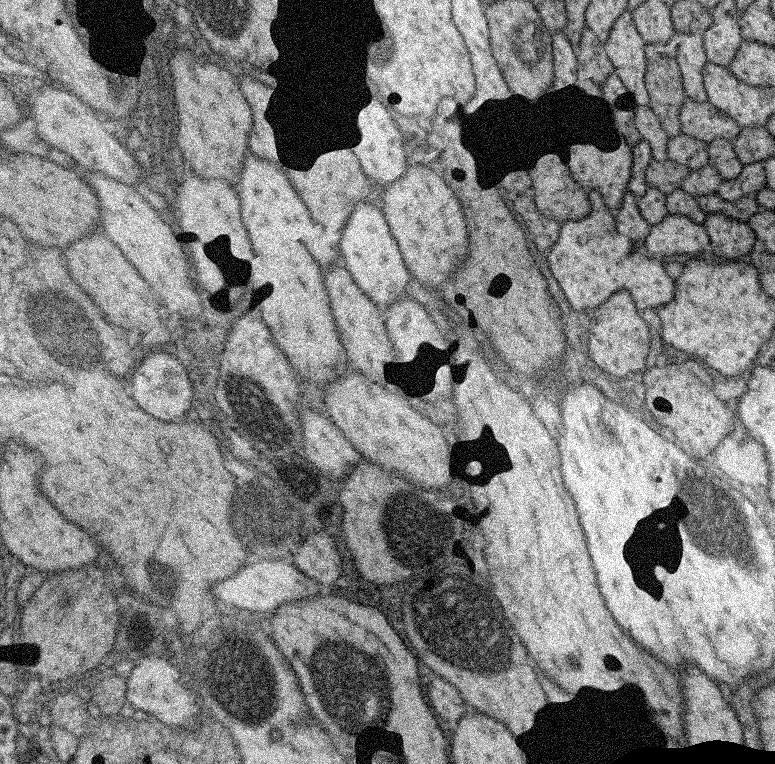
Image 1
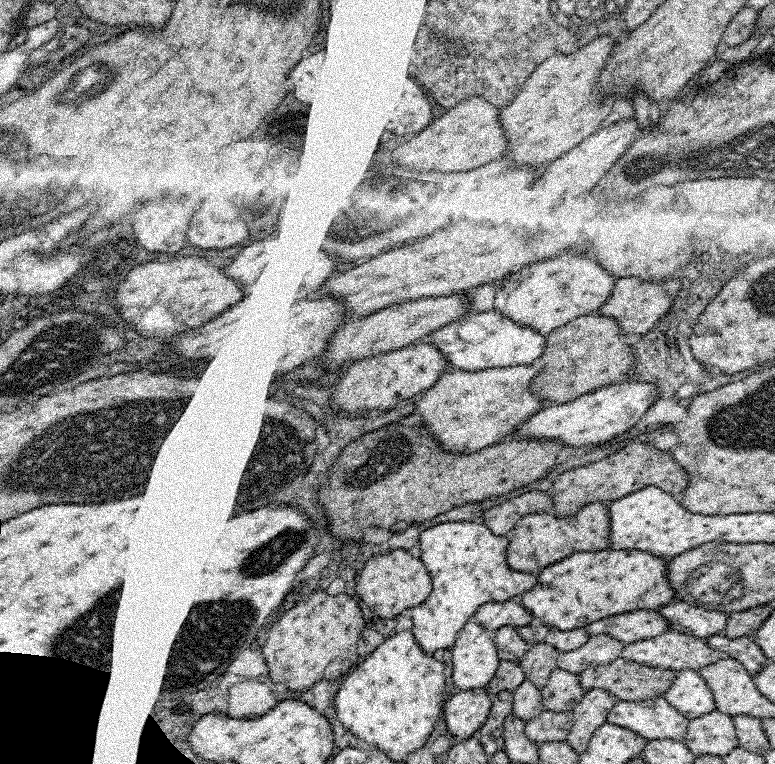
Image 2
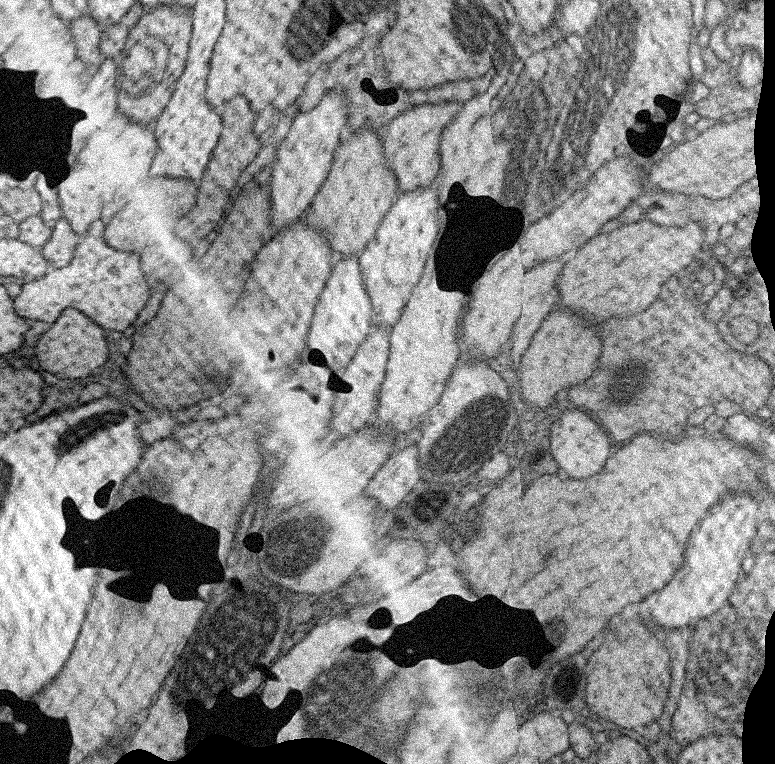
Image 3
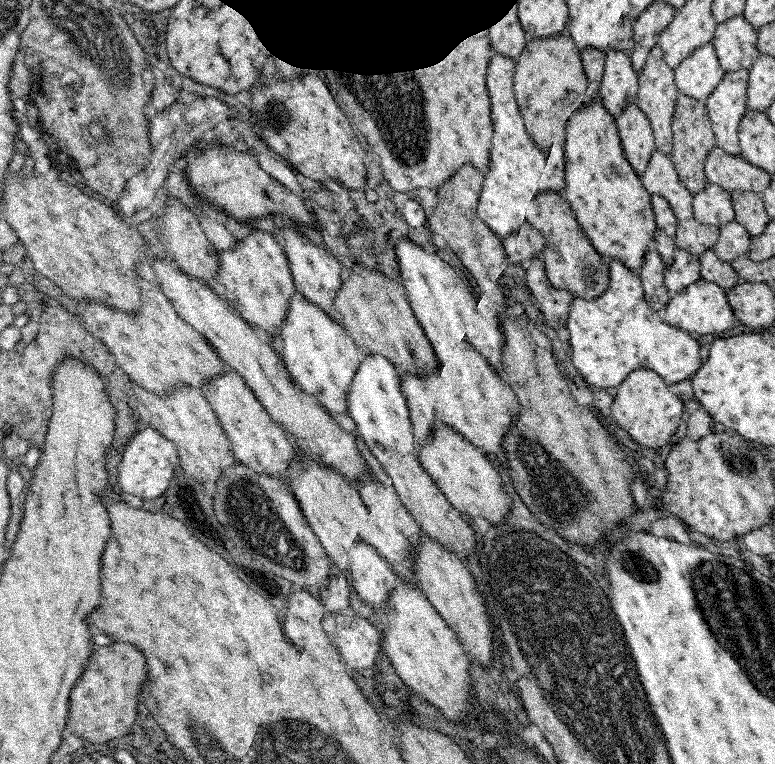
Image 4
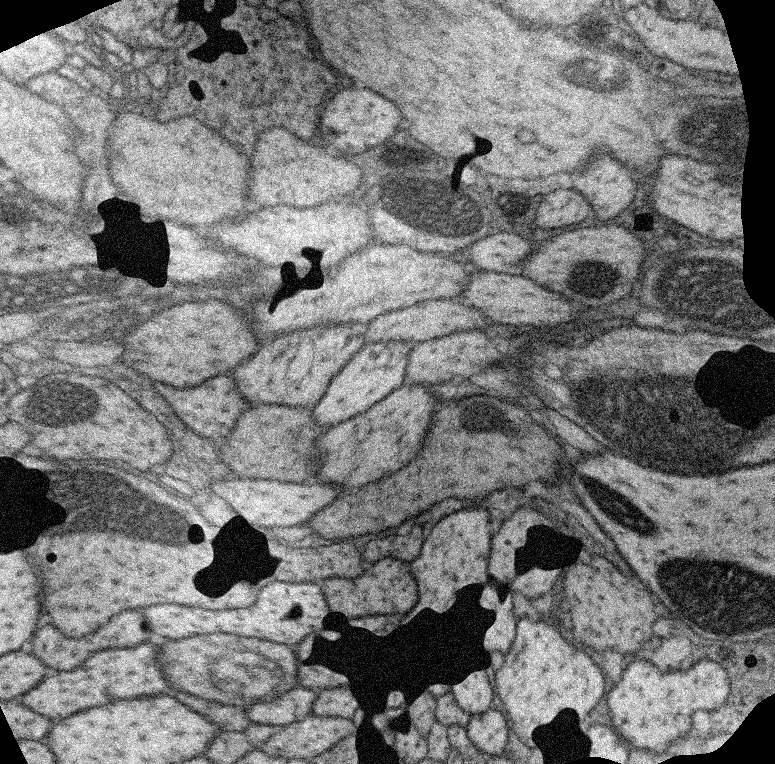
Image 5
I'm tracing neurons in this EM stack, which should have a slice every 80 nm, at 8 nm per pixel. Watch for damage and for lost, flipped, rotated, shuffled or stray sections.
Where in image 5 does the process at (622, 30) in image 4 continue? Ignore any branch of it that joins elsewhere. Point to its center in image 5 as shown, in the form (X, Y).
(226, 717)

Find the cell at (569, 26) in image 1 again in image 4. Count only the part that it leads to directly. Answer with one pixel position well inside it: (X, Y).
(646, 29)

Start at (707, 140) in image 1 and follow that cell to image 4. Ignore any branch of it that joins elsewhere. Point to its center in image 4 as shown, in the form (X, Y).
(730, 173)

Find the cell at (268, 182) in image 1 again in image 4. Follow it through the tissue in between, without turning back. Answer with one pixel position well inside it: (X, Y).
(319, 355)

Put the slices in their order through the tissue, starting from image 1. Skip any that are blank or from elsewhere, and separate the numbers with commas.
1, 3, 5, 2, 4

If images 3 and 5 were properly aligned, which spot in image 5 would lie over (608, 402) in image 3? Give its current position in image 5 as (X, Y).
(299, 104)

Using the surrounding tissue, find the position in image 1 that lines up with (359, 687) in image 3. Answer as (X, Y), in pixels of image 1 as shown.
(334, 689)

